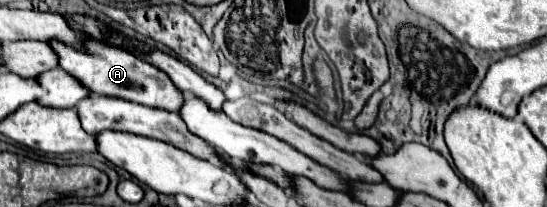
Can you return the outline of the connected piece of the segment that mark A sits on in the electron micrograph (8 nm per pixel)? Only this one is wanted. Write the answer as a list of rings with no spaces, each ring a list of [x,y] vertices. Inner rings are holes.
[[[50,39],[48,45],[58,55],[58,67],[64,69],[68,75],[72,75],[78,83],[82,83],[90,93],[120,97],[132,103],[140,103],[154,109],[164,111],[178,111],[178,103],[182,103],[182,93],[174,87],[170,77],[164,75],[164,71],[158,71],[156,67],[148,65],[146,61],[120,51],[118,47],[110,47],[100,41],[84,41],[80,49],[66,45],[58,39]]]

